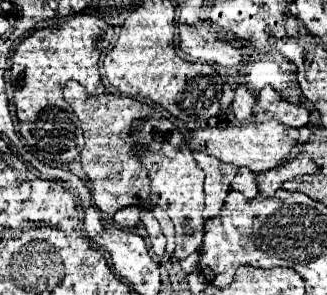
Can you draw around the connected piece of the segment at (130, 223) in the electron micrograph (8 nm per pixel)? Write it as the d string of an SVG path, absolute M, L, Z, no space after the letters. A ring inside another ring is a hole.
M129 205L129 207L123 207L123 209L119 209L115 215L113 215L113 219L115 219L115 223L119 223L121 227L135 227L137 223L139 223L139 215L141 215L141 207L137 207L137 205Z

